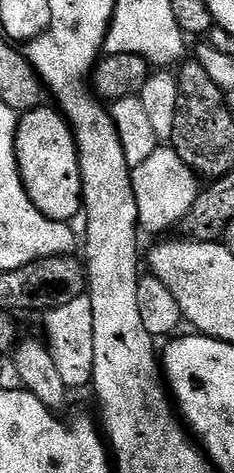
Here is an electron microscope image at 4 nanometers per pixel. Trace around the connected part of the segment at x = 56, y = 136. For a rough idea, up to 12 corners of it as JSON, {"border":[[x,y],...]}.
{"border":[[59,110],[23,112],[16,163],[47,219],[81,214],[73,130]]}

